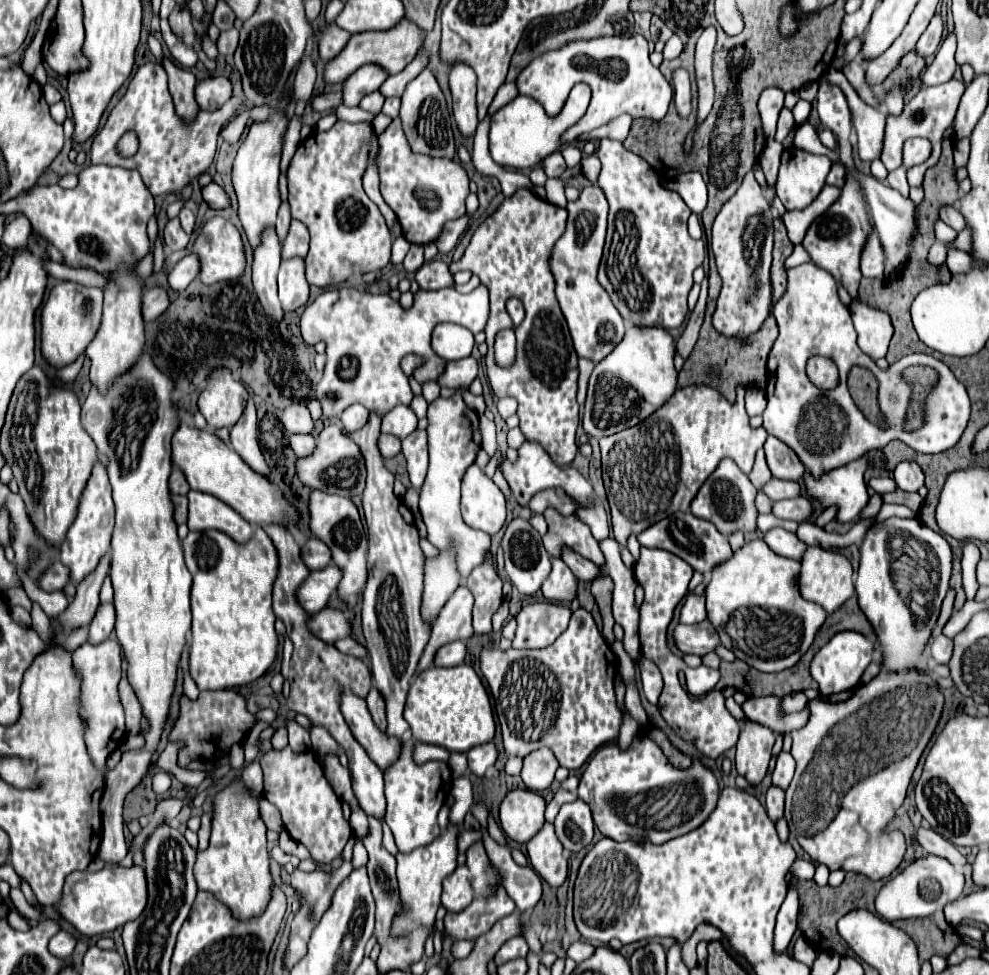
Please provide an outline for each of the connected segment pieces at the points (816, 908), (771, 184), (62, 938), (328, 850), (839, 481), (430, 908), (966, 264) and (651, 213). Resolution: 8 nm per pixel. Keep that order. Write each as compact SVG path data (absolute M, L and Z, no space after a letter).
M846 873L846 879L840 887L818 887L814 881L798 881L798 893L800 893L800 915L798 915L798 927L802 935L808 939L808 943L818 951L836 951L838 955L850 955L850 949L846 943L842 943L842 937L836 931L836 923L842 915L846 915L852 909L870 909L874 911L874 899L880 891L880 885L884 885L888 879L872 881L866 875L860 873Z
M770 139L760 155L760 165L762 165L762 171L766 175L766 189L764 189L764 197L766 201L770 203L770 209L772 209L772 201L776 197L776 177L778 177L778 165L780 165L780 153L782 153L782 145L774 139Z
M60 931L60 933L56 933L56 935L50 939L50 943L48 943L48 951L50 951L54 957L58 957L58 959L66 959L66 957L72 955L74 945L76 945L74 937L72 937L70 933Z
M290 747L280 749L280 751L270 749L268 753L264 753L260 757L260 767L264 773L264 797L280 811L282 823L284 823L284 829L288 831L288 835L294 841L300 841L312 853L312 859L316 859L320 863L330 863L332 859L336 859L342 853L348 839L352 837L352 829L342 815L340 799L336 797L334 789L330 787L328 779L324 777L324 771L322 771L322 765L318 761L316 753L312 749L302 751L302 753L294 753Z
M872 451L870 455L864 455L862 459L856 459L854 463L848 463L848 465L842 465L842 467L836 467L834 471L828 471L824 473L822 477L812 477L808 471L804 473L804 489L806 489L806 495L810 499L814 499L822 509L828 509L832 505L838 507L838 513L836 513L836 521L840 523L850 523L854 521L860 511L862 511L862 505L868 503L868 493L866 493L866 483L864 483L864 471L870 467L870 463L880 463L884 465L884 457L880 451Z
M448 823L446 831L440 833L434 843L430 843L428 857L416 853L396 853L398 861L398 885L400 885L400 899L406 903L406 915L400 915L394 919L394 935L402 935L402 931L410 931L414 923L422 925L434 925L436 919L436 909L440 905L440 893L442 893L442 879L450 875L456 869L456 857L458 857L458 835L460 835L460 825Z
M948 249L944 263L950 269L950 273L966 273L972 267L970 255L966 251L958 251L958 249Z
M600 139L596 155L602 163L598 187L604 191L610 205L608 235L598 271L598 281L610 295L614 307L620 311L624 321L634 325L676 329L688 315L686 297L694 285L692 273L696 267L702 265L706 257L706 243L694 241L688 235L686 221L690 217L690 209L686 207L686 203L682 203L682 197L678 193L668 191L660 185L658 175L642 157L626 151L624 145L614 139Z

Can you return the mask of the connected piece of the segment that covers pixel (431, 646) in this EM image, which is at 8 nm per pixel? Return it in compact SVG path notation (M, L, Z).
M464 583L454 591L450 601L442 607L442 611L432 627L432 635L430 635L430 641L424 649L422 663L418 665L418 671L432 665L434 651L438 647L442 647L442 643L472 637L472 633L474 633L472 631L472 605L474 605L474 597Z

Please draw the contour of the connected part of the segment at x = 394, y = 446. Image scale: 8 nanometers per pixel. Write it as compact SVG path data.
M380 433L380 437L378 437L380 455L382 455L384 459L398 455L398 453L400 453L400 443L402 443L400 439L394 439L392 435L382 435L382 433Z

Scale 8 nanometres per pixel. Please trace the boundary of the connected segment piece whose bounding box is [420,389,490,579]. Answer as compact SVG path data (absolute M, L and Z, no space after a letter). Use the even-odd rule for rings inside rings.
M460 389L456 395L444 399L438 397L428 405L428 475L420 489L420 513L426 525L426 539L438 547L446 549L448 545L454 545L458 551L458 569L462 579L470 575L470 571L486 561L486 555L490 553L490 535L484 531L472 529L462 521L460 515L460 483L466 473L466 469L474 463L476 453L482 447L480 429L478 429L478 415L466 407L462 401Z

